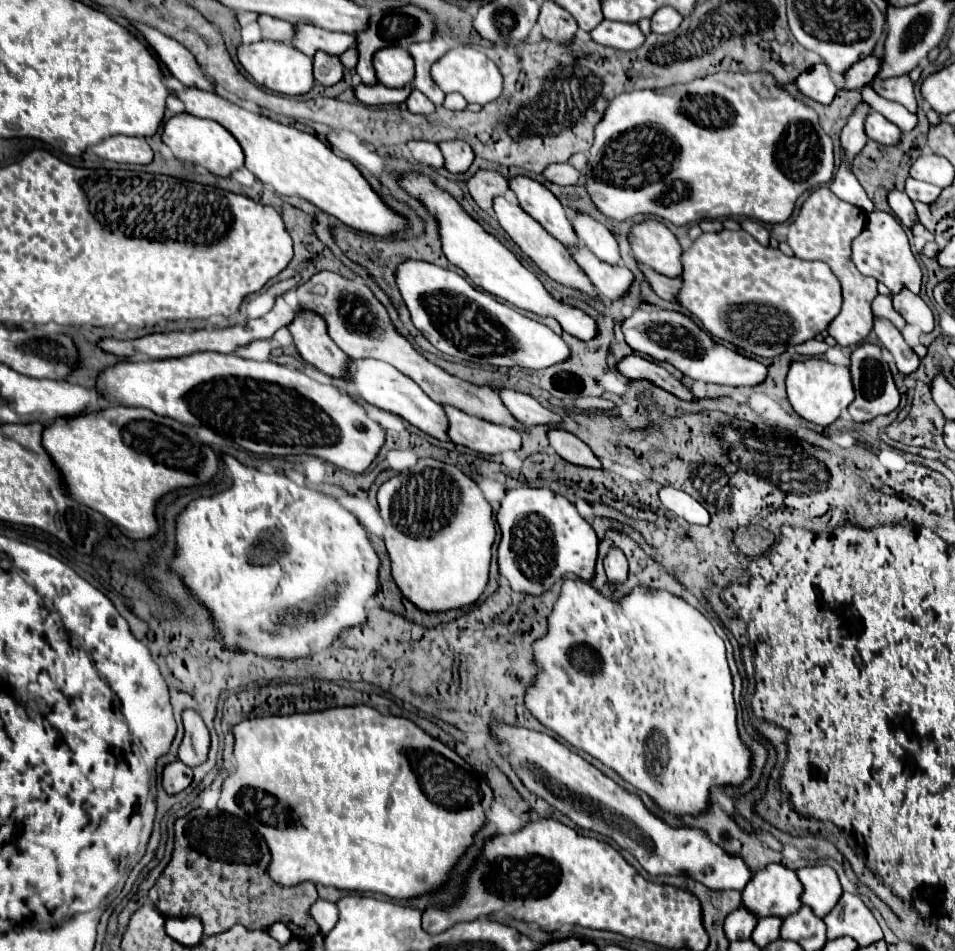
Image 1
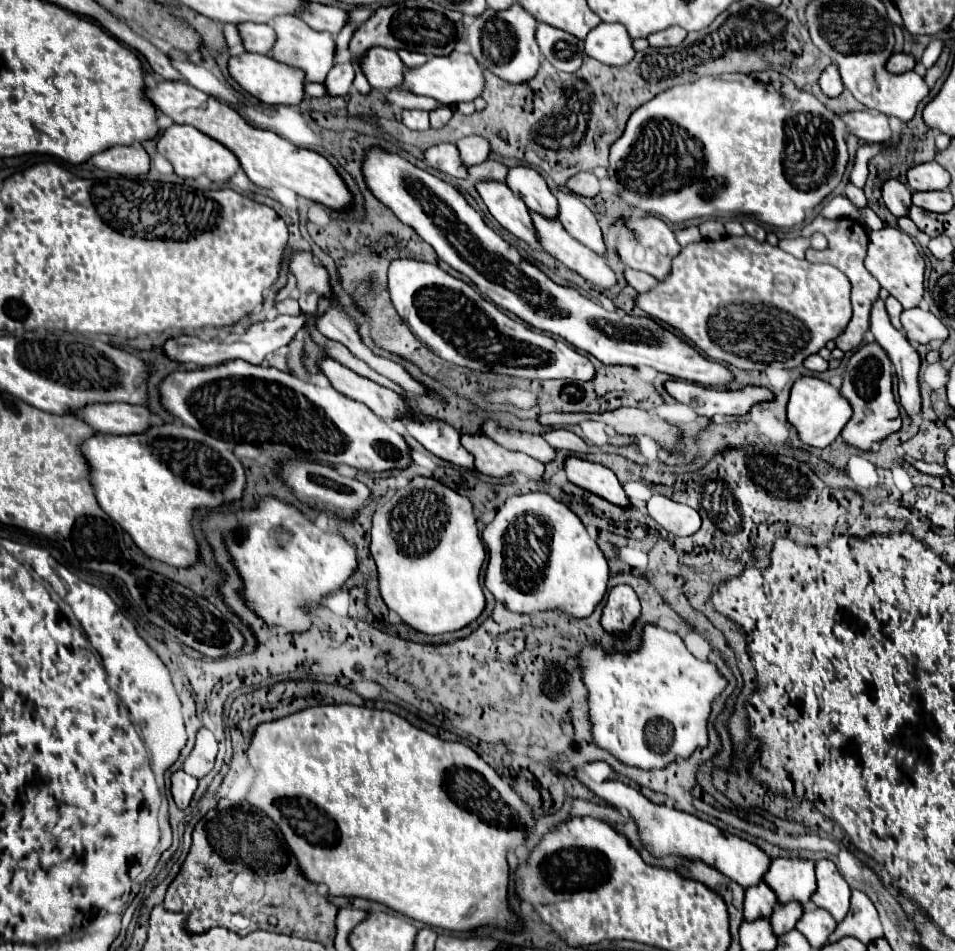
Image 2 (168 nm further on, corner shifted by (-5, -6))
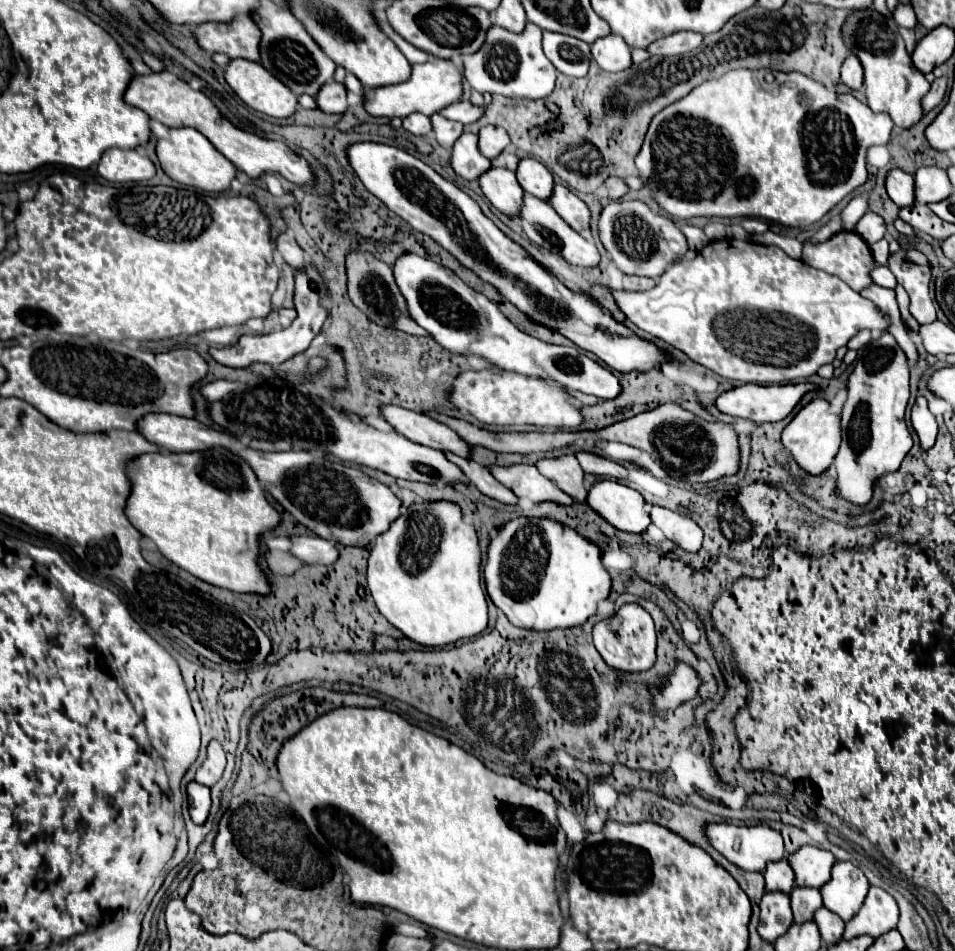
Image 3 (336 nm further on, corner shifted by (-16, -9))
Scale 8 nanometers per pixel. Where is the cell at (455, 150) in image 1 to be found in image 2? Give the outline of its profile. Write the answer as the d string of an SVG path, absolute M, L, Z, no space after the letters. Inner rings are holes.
M471 135L471 137L463 137L459 143L459 153L461 153L461 159L467 167L471 165L477 165L481 161L485 161L489 155L491 155L491 145L485 137L481 135Z

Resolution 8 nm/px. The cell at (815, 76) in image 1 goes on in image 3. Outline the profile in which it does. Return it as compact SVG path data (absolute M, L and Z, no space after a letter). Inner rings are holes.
M850 54L844 64L842 64L842 82L852 88L852 90L860 90L862 88L862 66L858 62L858 58L854 54Z

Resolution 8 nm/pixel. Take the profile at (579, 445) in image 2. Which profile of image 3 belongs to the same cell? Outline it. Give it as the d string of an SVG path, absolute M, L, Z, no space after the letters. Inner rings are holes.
M578 450L576 458L578 458L578 462L580 462L584 472L606 476L606 478L616 478L616 480L624 480L626 478L626 470L618 462L608 460L604 456L600 456L600 454Z

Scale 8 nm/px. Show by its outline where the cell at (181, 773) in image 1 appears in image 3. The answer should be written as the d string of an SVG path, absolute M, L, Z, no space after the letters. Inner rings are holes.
M198 782L188 784L188 810L194 824L202 824L210 810L210 788Z

